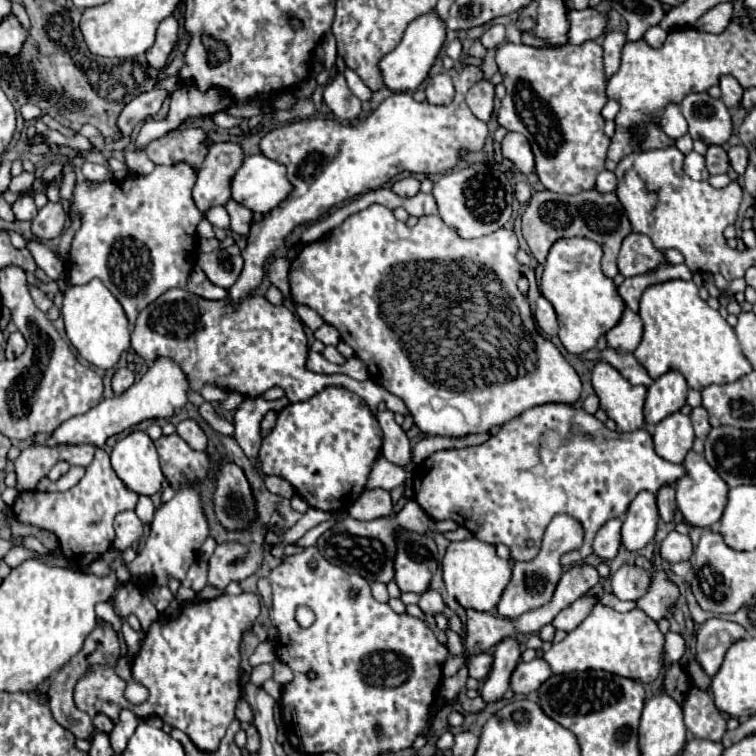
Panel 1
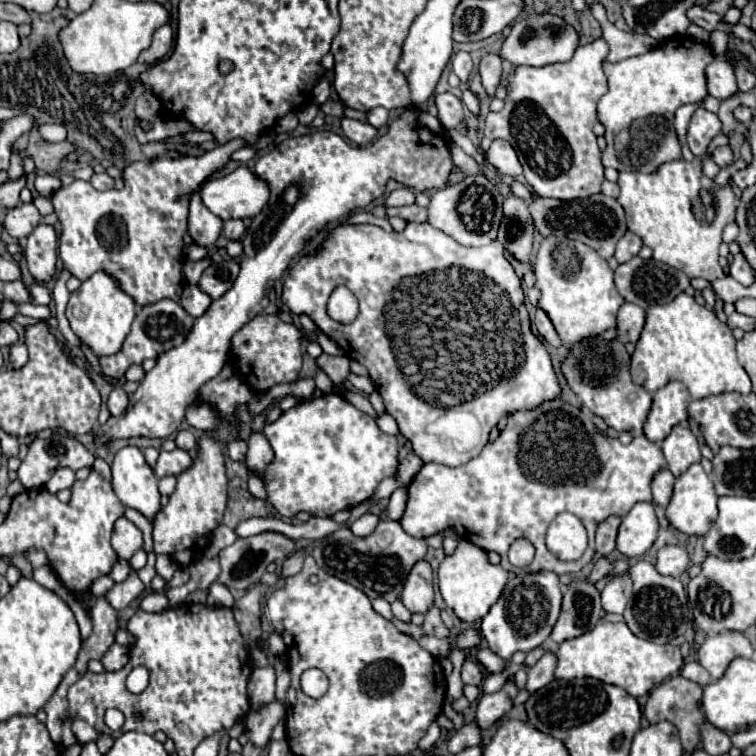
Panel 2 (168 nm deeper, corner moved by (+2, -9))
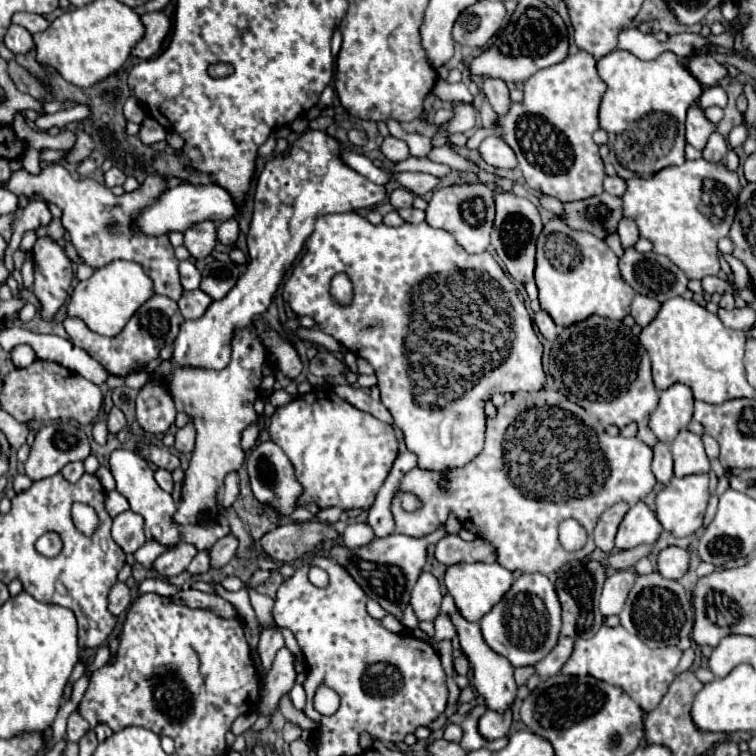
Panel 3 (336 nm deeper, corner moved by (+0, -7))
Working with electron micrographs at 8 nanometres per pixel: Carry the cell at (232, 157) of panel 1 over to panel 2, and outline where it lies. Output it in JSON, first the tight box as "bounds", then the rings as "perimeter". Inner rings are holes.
{"bounds":[189,191,223,247],"perimeter":[[[199,191],[191,197],[191,209],[189,209],[189,235],[195,239],[195,243],[207,247],[217,241],[223,229],[223,219],[211,213],[201,197]]]}

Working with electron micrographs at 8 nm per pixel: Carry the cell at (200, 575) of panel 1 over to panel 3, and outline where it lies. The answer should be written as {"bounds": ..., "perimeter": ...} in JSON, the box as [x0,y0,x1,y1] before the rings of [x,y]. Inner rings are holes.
{"bounds":[211,533,237,567],"perimeter":[[[231,533],[231,535],[225,535],[223,539],[219,539],[213,547],[211,547],[211,567],[223,567],[227,565],[235,553],[237,553],[237,537]]]}

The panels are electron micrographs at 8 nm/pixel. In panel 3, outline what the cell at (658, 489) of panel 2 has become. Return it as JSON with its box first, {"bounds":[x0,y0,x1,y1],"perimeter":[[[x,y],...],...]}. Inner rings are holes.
{"bounds":[653,441,673,483],"perimeter":[[[657,441],[653,445],[653,473],[659,483],[669,483],[673,477],[673,459],[671,459],[671,449],[667,443]]]}

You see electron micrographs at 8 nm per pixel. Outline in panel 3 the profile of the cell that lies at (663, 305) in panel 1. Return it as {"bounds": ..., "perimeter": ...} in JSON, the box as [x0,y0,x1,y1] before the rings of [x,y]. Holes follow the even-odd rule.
{"bounds":[639,297,755,405],"perimeter":[[[673,297],[665,301],[657,317],[643,327],[639,339],[651,357],[653,381],[659,391],[675,383],[685,383],[693,389],[695,399],[715,405],[729,399],[755,397],[755,389],[747,383],[743,369],[747,331],[725,327],[717,315],[697,305],[693,299]]]}

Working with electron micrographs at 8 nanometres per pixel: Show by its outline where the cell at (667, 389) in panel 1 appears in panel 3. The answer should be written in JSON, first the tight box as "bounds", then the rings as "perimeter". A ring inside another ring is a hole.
{"bounds":[649,383,693,443],"perimeter":[[[675,383],[669,389],[661,391],[661,401],[651,413],[649,427],[659,441],[671,443],[679,431],[687,429],[687,423],[693,417],[693,393],[687,385]]]}

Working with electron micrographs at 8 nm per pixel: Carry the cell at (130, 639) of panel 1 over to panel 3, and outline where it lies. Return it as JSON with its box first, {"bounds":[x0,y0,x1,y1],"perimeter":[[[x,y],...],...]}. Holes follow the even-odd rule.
{"bounds":[111,511,145,553],"perimeter":[[[125,511],[113,519],[111,527],[113,541],[125,551],[125,553],[135,553],[143,543],[145,543],[145,533],[143,533],[143,517],[135,511]]]}

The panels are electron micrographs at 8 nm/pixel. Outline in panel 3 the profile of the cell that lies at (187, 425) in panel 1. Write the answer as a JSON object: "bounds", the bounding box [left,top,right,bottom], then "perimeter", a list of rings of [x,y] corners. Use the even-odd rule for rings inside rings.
{"bounds":[175,423,195,453],"perimeter":[[[187,423],[175,433],[175,449],[179,453],[191,453],[195,447],[195,427],[193,423]]]}

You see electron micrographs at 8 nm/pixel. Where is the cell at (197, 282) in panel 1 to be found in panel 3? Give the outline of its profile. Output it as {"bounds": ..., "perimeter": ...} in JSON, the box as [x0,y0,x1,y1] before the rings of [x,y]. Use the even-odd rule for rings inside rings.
{"bounds":[177,289,213,319],"perimeter":[[[193,289],[193,291],[183,291],[177,305],[185,319],[199,319],[199,317],[203,317],[203,313],[211,305],[211,301],[213,299],[209,295],[205,295],[201,289]]]}

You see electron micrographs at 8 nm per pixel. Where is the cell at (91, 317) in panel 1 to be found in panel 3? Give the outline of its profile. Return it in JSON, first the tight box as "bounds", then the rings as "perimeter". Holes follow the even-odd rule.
{"bounds":[67,261,153,337],"perimeter":[[[111,261],[109,265],[95,269],[95,273],[87,281],[79,281],[73,289],[71,301],[67,305],[69,317],[79,317],[87,323],[87,327],[99,335],[113,337],[117,335],[131,315],[153,295],[153,279],[143,271],[143,267],[135,261]]]}

